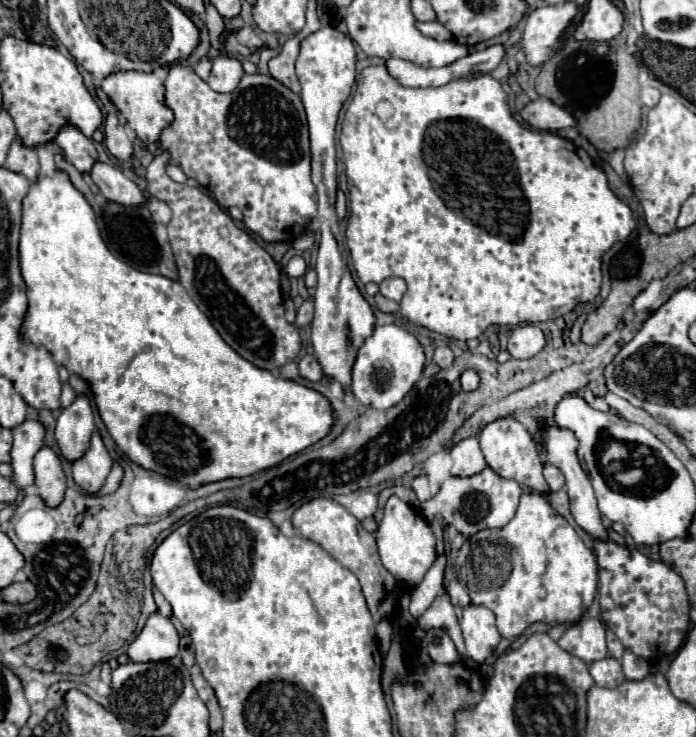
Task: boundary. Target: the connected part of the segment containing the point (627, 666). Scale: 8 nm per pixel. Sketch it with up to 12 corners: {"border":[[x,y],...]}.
{"border":[[625,650],[621,664],[627,680],[649,674],[649,662]]}

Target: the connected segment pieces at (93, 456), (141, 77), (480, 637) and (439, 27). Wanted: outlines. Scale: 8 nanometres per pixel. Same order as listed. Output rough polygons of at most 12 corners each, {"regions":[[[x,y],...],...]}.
{"regions":[[[95,432],[87,454],[73,464],[73,480],[97,494],[111,456]],[[163,66],[115,72],[101,90],[149,152],[173,122]],[[463,608],[467,656],[483,664],[501,640],[495,614]],[[417,22],[425,36],[453,40],[451,32],[439,22]]]}

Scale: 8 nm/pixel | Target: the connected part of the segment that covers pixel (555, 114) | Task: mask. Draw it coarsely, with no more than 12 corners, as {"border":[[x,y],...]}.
{"border":[[547,98],[521,110],[537,130],[575,126],[575,118]]}

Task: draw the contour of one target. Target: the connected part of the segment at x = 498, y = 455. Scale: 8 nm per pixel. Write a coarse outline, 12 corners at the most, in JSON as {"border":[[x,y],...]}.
{"border":[[513,416],[479,432],[487,464],[503,478],[549,492],[527,428]]}

